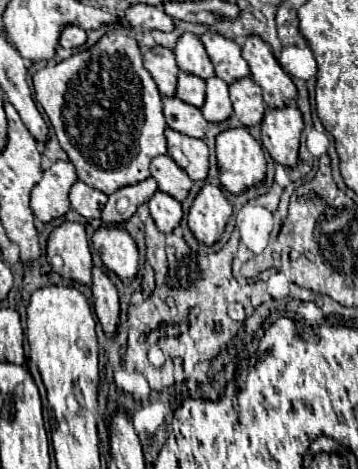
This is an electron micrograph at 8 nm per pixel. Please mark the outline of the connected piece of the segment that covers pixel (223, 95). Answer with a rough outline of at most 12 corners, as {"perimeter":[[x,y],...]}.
{"perimeter":[[207,78],[201,108],[205,120],[223,122],[231,116],[227,82]]}

